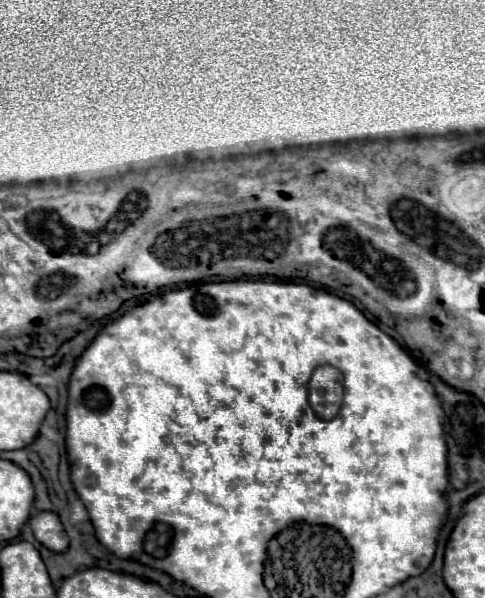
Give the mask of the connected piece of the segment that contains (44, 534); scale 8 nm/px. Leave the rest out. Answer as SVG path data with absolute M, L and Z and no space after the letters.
M34 512L30 518L30 526L38 542L54 552L64 552L68 548L68 534L54 512Z

